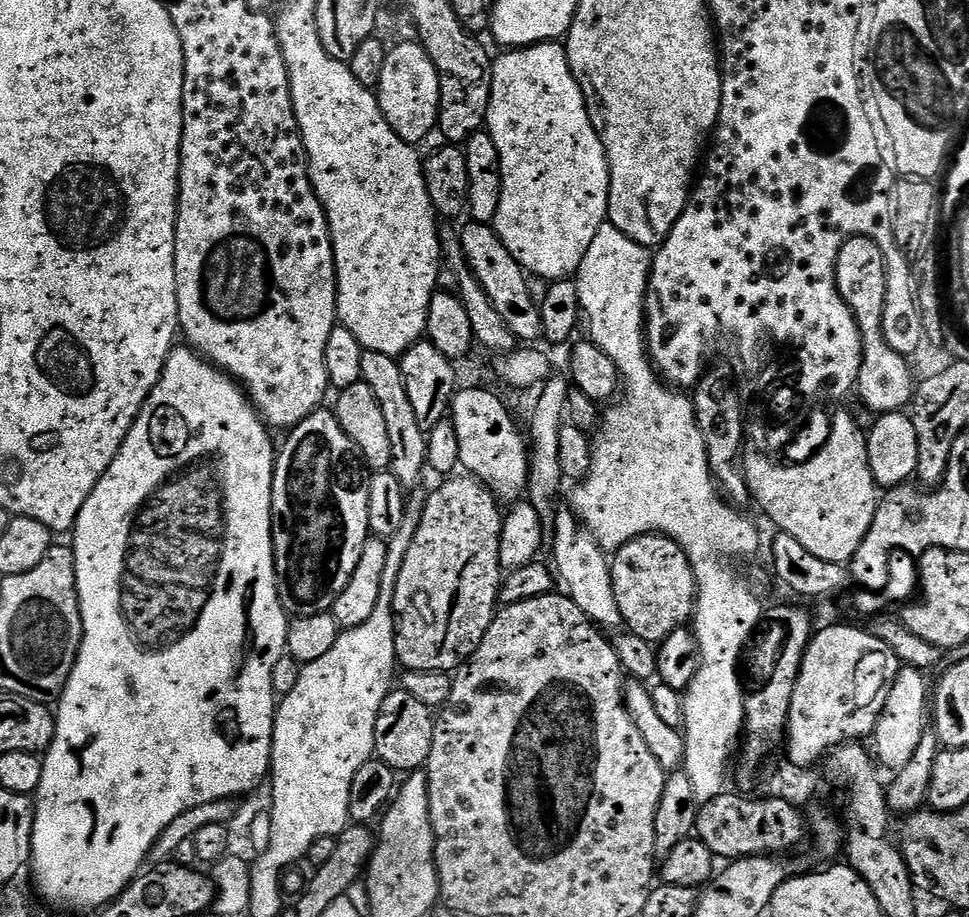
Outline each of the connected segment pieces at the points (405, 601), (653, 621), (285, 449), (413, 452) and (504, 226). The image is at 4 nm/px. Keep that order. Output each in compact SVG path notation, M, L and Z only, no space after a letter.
M456 474L451 478L440 482L436 489L432 488L428 493L428 501L425 504L425 512L418 525L417 533L406 550L406 562L402 562L402 574L398 574L398 586L394 590L394 614L396 615L396 658L401 669L409 672L446 672L455 673L456 669L474 654L474 650L482 642L486 630L490 626L493 616L498 611L500 588L502 581L502 569L500 566L500 539L504 529L505 513L500 512L498 497L491 488L488 488L480 480L471 474Z
M660 532L642 535L616 549L614 583L618 606L621 610L626 610L627 627L636 632L638 638L646 638L653 642L662 641L674 630L685 627L695 613L696 579L694 570L686 558L682 546L678 546L669 535Z
M324 411L311 412L305 420L291 429L287 433L288 441L281 448L279 445L274 456L276 468L272 472L272 545L276 563L276 585L278 586L278 598L282 602L285 612L292 618L332 611L338 594L342 594L342 590L346 590L346 582L350 582L350 574L354 574L354 566L358 566L358 557L362 555L362 546L366 546L370 535L368 527L370 522L369 473L366 471L364 461L360 459L359 452L356 451L354 442L350 442L350 438L346 438L346 430L342 430L342 426L338 426L335 411Z
M378 350L364 351L362 380L366 382L366 386L370 386L371 392L376 396L386 421L390 438L390 458L392 459L390 470L398 478L401 486L408 490L415 489L421 483L419 482L420 475L426 472L428 437L422 430L422 426L418 426L410 397L406 395L406 382L402 378L399 359L390 354L378 354Z
M549 42L503 54L495 57L492 66L492 93L486 121L486 131L494 138L502 162L502 202L498 202L494 227L525 273L541 276L544 282L567 280L575 277L582 258L586 258L586 250L590 250L590 242L594 242L594 234L607 221L608 159L590 122L582 90L568 65L567 47L560 42Z

